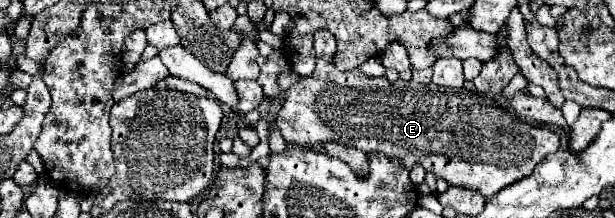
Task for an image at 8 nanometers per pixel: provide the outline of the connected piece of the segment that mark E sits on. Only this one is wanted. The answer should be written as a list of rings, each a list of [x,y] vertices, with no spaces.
[[[318,30],[314,34],[314,46],[320,44],[316,46],[316,70],[308,78],[300,78],[298,84],[286,90],[286,102],[276,116],[276,126],[280,128],[280,134],[288,144],[314,148],[324,142],[340,142],[368,154],[382,152],[398,166],[410,170],[420,164],[426,172],[432,172],[436,178],[444,178],[452,186],[480,190],[484,198],[490,198],[502,188],[522,180],[546,154],[552,154],[560,148],[560,136],[554,130],[546,126],[538,128],[524,120],[518,120],[510,102],[504,98],[484,98],[484,94],[476,94],[476,90],[470,90],[468,86],[452,90],[428,84],[420,86],[418,90],[418,84],[412,80],[404,82],[402,78],[398,78],[396,82],[390,82],[388,78],[370,78],[362,74],[360,68],[340,72],[332,62],[337,47],[332,42],[336,40],[332,34],[328,34],[328,30]]]

